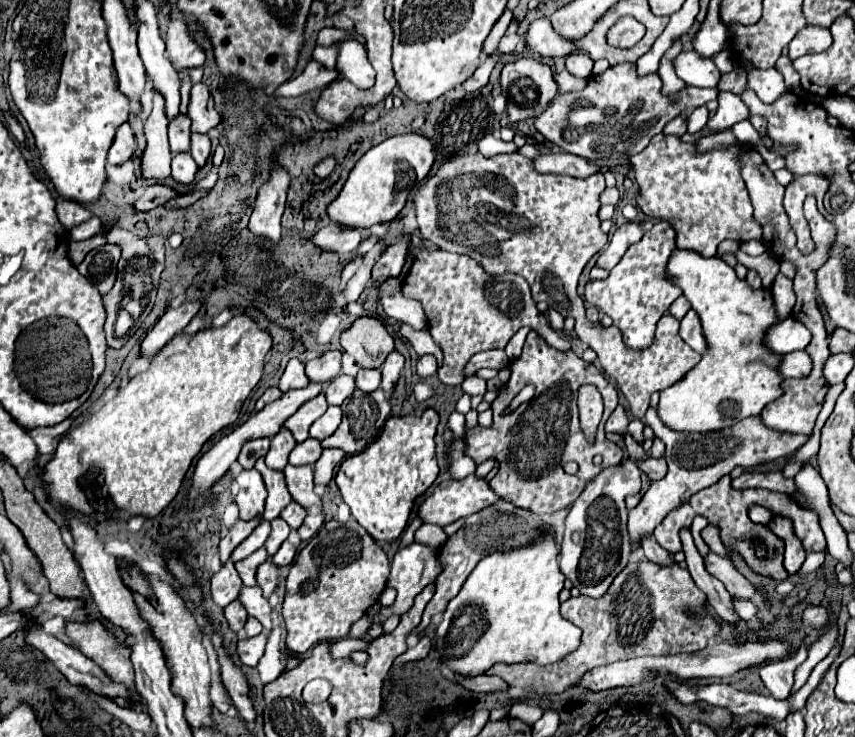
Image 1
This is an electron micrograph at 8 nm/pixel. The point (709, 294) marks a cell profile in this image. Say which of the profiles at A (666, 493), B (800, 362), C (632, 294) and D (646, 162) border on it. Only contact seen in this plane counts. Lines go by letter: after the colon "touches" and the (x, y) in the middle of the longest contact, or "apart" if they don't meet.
A: touches (699, 432)
B: touches (778, 369)
C: touches (667, 277)
D: touches (695, 251)

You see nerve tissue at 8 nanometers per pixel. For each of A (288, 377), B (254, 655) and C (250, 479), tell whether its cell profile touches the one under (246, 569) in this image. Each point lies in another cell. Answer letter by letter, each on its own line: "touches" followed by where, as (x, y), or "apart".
A: apart
B: apart
C: apart

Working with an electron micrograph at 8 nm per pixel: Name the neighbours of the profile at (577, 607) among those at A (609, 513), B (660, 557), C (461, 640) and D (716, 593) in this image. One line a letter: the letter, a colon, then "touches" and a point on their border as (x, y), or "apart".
A: touches (608, 587)
B: touches (660, 564)
C: touches (579, 642)
D: touches (698, 587)

